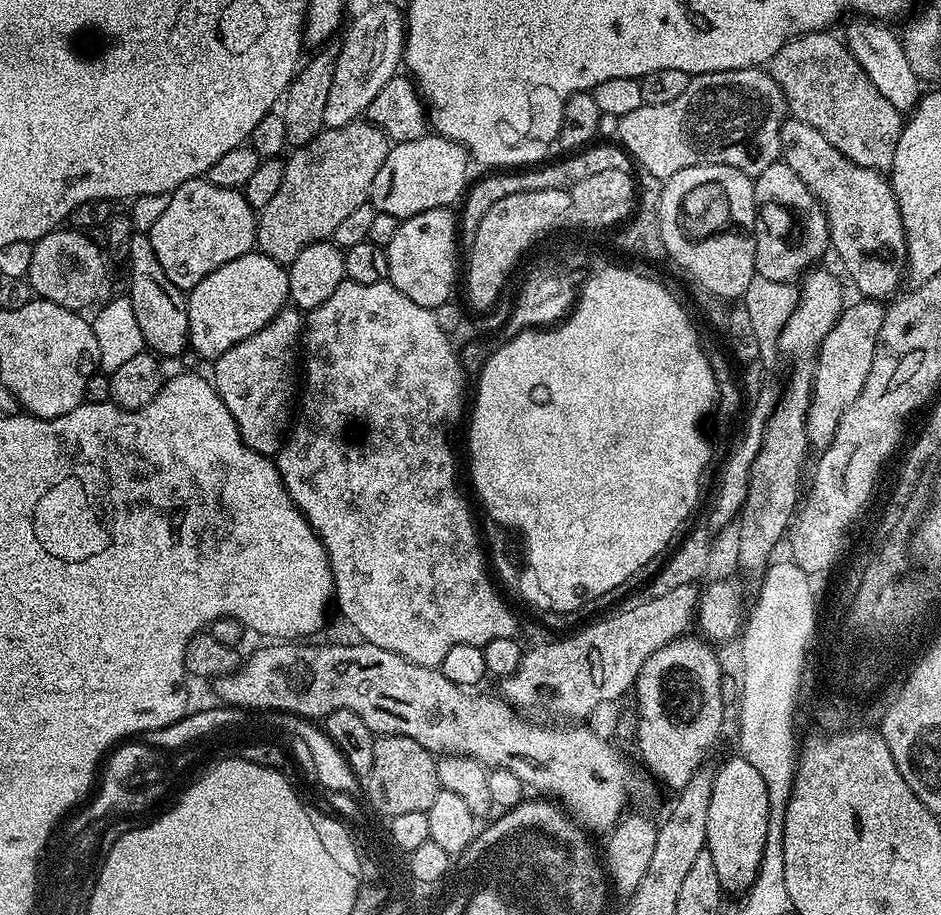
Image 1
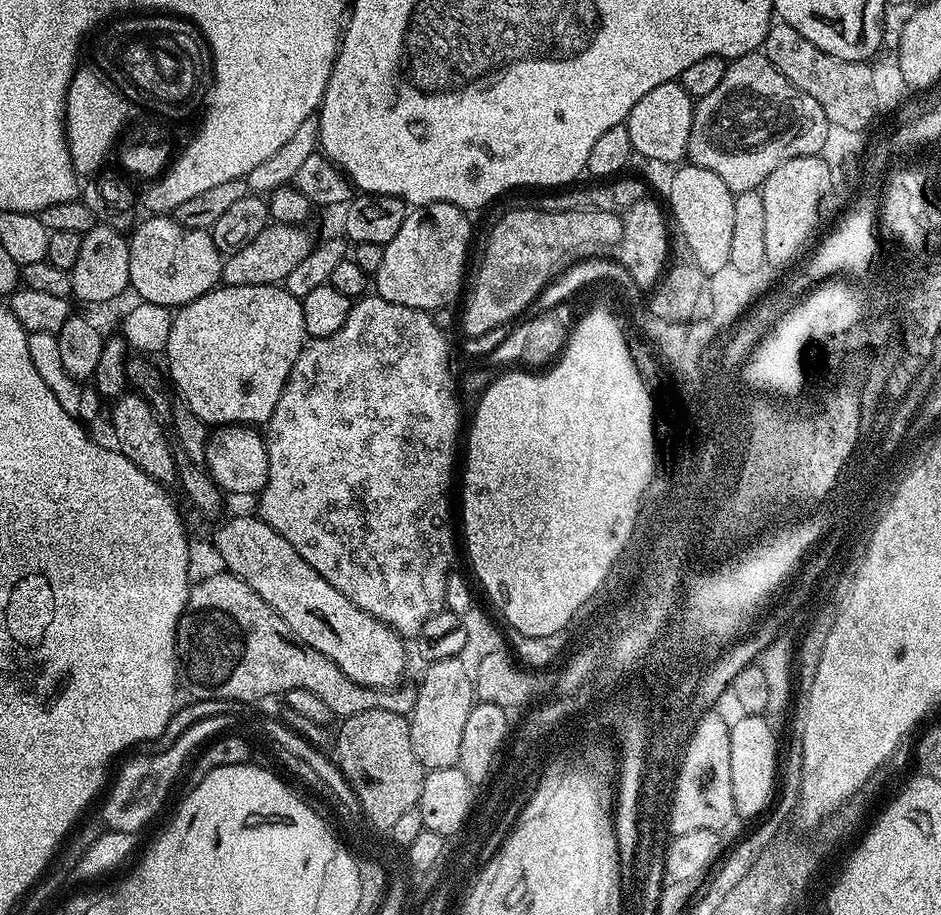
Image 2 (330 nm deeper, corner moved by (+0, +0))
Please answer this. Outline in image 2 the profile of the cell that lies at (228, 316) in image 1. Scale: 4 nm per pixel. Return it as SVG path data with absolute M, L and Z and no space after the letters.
M248 285L248 286L217 286L205 296L199 296L194 302L185 304L175 309L170 326L169 342L166 349L168 356L167 375L176 383L180 391L183 407L189 408L203 424L219 426L222 424L235 424L237 426L264 426L268 419L274 414L274 406L278 406L278 398L282 398L282 390L290 378L290 370L294 370L294 362L298 362L298 354L304 349L306 333L302 322L301 297L287 292L282 286L270 285Z

